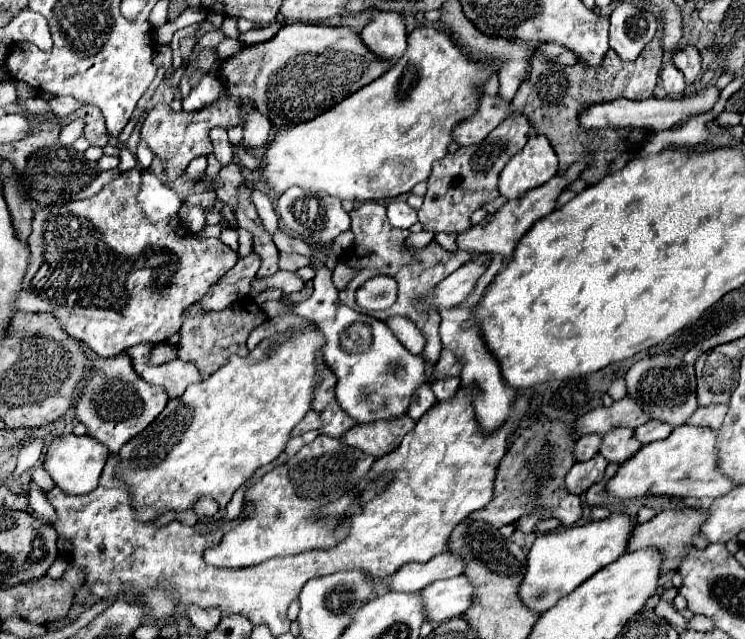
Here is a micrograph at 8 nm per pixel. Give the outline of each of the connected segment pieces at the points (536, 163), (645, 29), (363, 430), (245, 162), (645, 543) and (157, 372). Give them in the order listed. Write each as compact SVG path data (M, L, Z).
M531 136L521 152L517 152L499 176L499 192L507 200L521 198L557 174L559 160L545 136Z
M619 2L611 14L609 46L621 60L635 60L653 40L659 26L657 16L641 16L629 2Z
M401 416L397 420L389 420L389 422L375 422L375 424L355 424L353 430L349 430L347 434L341 436L343 444L353 446L363 450L365 454L377 454L375 458L381 458L389 452L393 452L403 436L407 432L411 432L415 426L415 422L409 416Z
M239 148L239 154L237 154L237 156L239 156L239 164L241 164L243 168L249 168L249 170L253 170L253 172L261 168L261 162L259 162L255 156L251 156L245 148Z
M685 508L685 510L663 510L655 518L651 518L649 522L637 524L637 528L631 532L631 540L627 544L627 552L635 552L635 550L643 550L643 548L659 550L663 554L661 574L667 574L669 570L675 570L679 566L681 558L691 548L693 534L699 534L699 528L701 528L705 516L707 516L705 508L699 508L699 510L691 510L691 508Z
M143 342L139 346L131 346L129 350L125 350L125 354L131 356L135 372L145 382L151 382L155 386L165 388L169 398L179 398L189 384L203 380L193 362L183 362L179 358L175 358L175 362L167 362L163 366L151 366L147 362L147 354L151 354L153 348L155 348L155 344Z

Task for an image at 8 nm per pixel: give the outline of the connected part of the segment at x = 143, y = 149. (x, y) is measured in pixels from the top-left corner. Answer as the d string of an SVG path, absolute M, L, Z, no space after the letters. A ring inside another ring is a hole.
M139 138L139 142L137 142L137 152L135 152L135 156L137 156L137 162L139 162L139 168L149 168L149 164L151 164L151 160L153 160L153 152L149 150L149 146Z

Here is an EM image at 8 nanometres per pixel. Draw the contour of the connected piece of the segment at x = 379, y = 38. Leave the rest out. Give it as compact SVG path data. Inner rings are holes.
M375 10L367 26L361 30L361 38L365 46L379 58L397 64L407 50L405 18L399 12Z

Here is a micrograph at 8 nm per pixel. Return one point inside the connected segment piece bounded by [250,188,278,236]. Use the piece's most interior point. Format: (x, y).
(263, 204)

